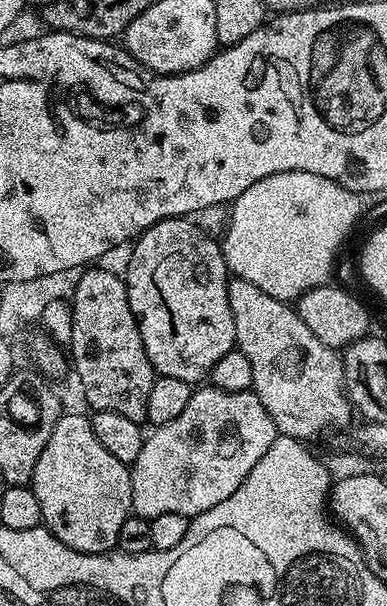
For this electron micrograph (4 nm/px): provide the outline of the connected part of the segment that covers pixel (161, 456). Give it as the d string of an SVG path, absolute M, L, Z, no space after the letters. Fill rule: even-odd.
M212 387L194 388L191 403L183 407L179 419L171 419L171 423L156 426L151 432L146 436L137 460L130 466L133 513L148 521L159 515L183 515L192 519L215 507L215 503L231 499L231 495L239 491L239 483L251 475L251 467L263 459L267 447L271 447L273 440L279 436L271 415L267 415L267 407L259 403L256 393L228 393Z

